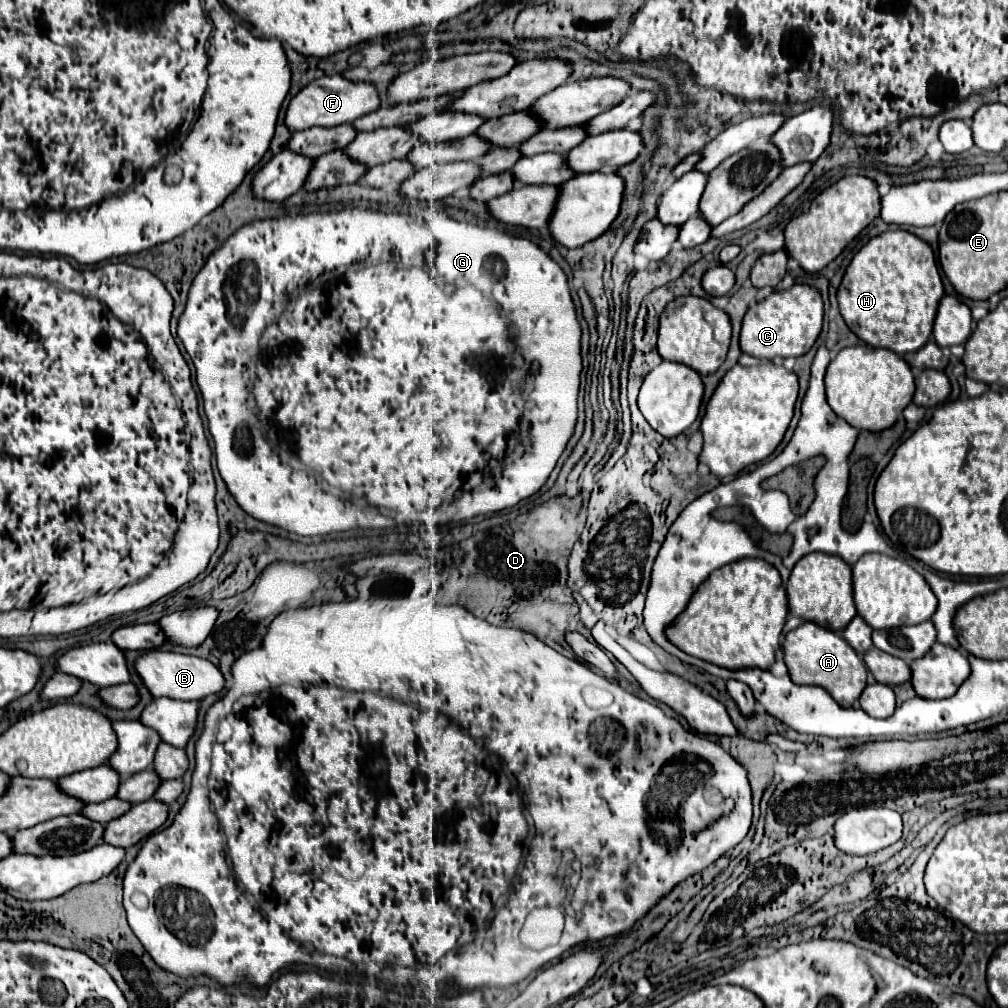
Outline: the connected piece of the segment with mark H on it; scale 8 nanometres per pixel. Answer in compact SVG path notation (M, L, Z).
M886 230L870 238L852 258L838 286L838 308L862 342L904 356L928 342L942 294L932 248L906 230Z

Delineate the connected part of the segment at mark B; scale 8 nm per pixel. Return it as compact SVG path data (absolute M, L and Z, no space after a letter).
M150 650L136 658L136 672L142 676L144 686L150 690L154 698L174 698L174 700L200 700L208 694L216 694L224 686L224 676L214 664L208 660L200 660L196 656L178 654L172 650Z

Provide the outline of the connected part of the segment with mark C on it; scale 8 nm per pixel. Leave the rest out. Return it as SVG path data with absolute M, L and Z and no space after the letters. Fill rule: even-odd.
M794 284L788 290L774 290L768 298L748 308L740 332L742 352L760 360L804 356L822 330L822 306L822 296L812 286Z

